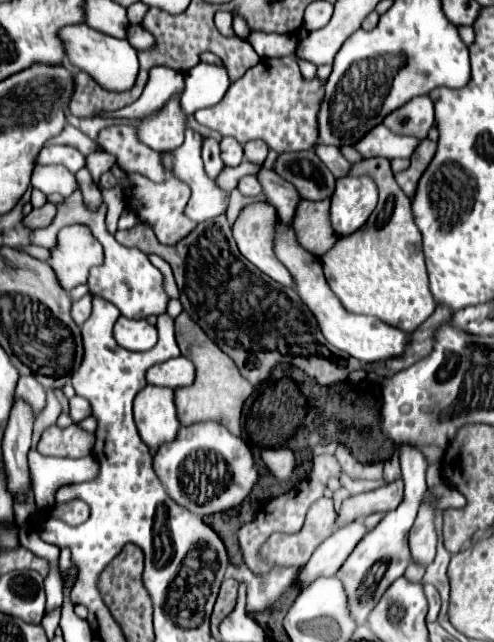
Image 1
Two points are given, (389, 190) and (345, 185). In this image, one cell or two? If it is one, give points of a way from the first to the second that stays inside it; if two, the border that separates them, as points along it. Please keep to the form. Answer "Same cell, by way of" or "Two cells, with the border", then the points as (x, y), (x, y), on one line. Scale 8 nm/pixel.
Two cells, with the border (339, 239), (353, 234), (368, 222), (368, 218), (376, 209), (379, 200), (379, 188), (374, 178), (368, 175), (349, 176)

